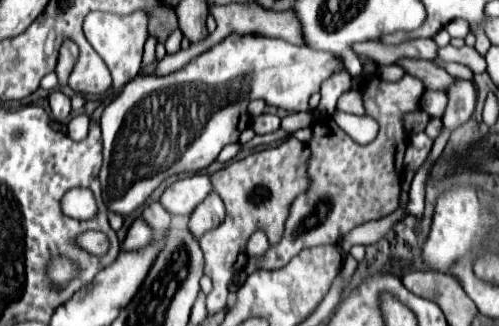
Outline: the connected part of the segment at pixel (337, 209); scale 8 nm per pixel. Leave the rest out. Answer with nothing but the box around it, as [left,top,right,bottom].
[245,74,425,274]

